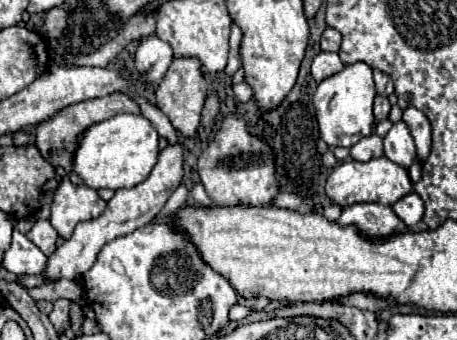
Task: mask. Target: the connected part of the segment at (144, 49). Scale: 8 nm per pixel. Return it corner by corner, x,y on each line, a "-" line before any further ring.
146,36
144,40
138,42
136,70
150,84
150,88
158,86
160,78
166,74
172,60
174,60
174,54
170,44
166,44
158,36

